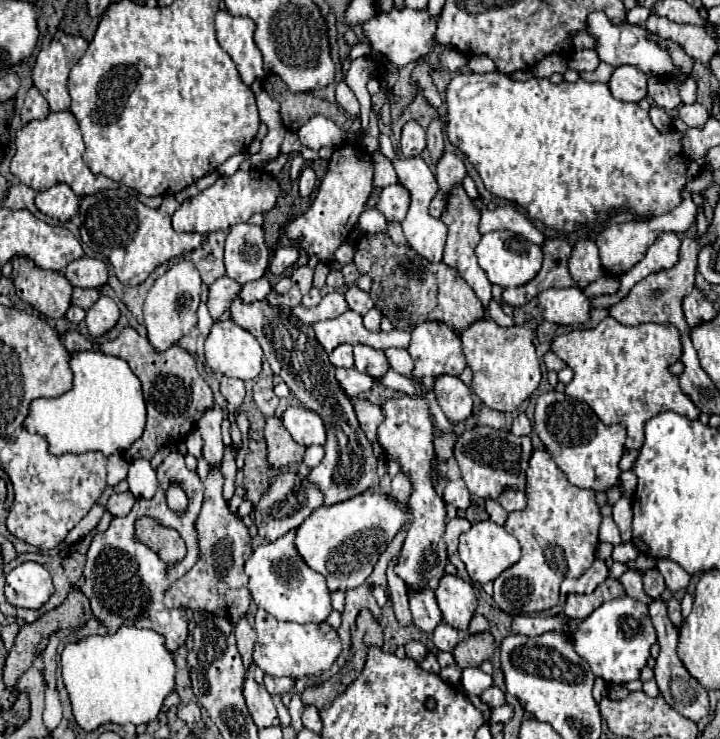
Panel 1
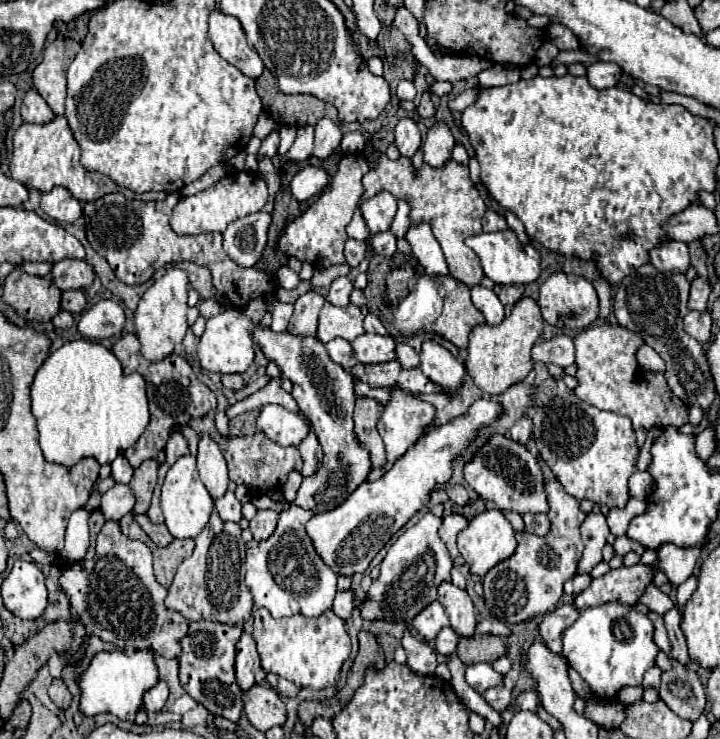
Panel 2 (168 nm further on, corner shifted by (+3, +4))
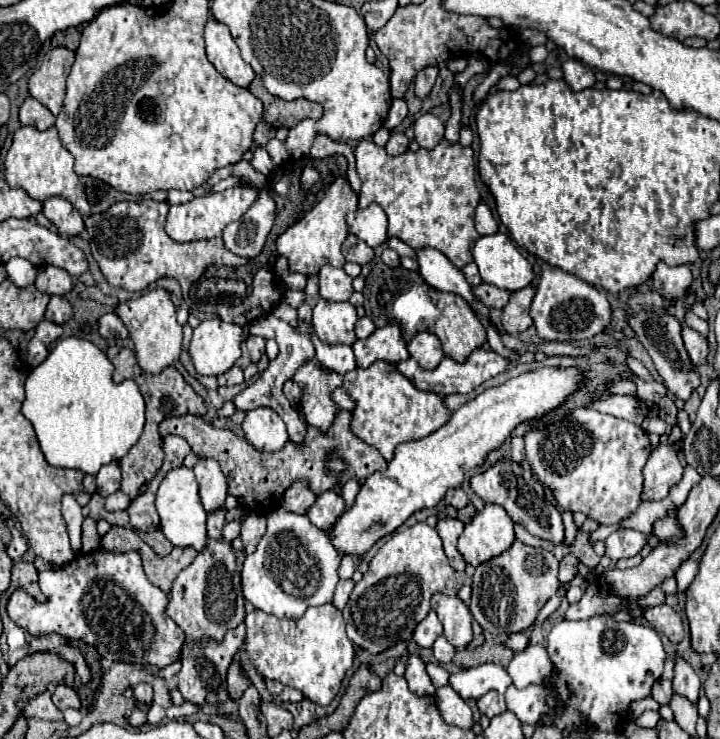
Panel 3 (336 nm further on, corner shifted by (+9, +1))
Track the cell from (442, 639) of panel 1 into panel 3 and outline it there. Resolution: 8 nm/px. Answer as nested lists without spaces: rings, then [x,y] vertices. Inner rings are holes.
[[[439,636],[439,638],[435,640],[435,644],[433,644],[433,654],[435,654],[437,662],[441,662],[441,664],[451,662],[453,656],[455,656],[455,646],[449,644],[445,636]]]

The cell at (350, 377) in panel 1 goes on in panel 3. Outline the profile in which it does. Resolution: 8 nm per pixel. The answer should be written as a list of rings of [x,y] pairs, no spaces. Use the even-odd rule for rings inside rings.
[[[479,348],[479,350],[475,350],[475,352],[467,358],[467,362],[463,362],[463,364],[457,364],[457,362],[453,362],[453,358],[445,356],[433,370],[425,370],[425,368],[421,368],[413,358],[409,358],[409,360],[405,360],[405,362],[399,362],[397,368],[399,368],[399,372],[405,374],[419,390],[431,390],[431,392],[435,392],[435,394],[439,394],[439,396],[449,396],[449,394],[455,394],[455,392],[457,392],[457,394],[469,394],[471,390],[475,390],[475,388],[477,388],[479,384],[483,384],[485,380],[489,380],[489,378],[497,376],[499,372],[503,372],[503,370],[507,368],[507,364],[509,364],[509,358],[497,354],[495,350],[491,350],[491,348]]]

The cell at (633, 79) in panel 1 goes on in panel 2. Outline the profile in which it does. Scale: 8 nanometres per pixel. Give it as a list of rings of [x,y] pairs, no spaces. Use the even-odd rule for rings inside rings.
[[[597,61],[593,65],[587,67],[587,79],[589,83],[595,87],[595,89],[611,89],[611,87],[617,87],[619,85],[619,79],[621,79],[621,67],[617,63],[603,63],[603,61]]]

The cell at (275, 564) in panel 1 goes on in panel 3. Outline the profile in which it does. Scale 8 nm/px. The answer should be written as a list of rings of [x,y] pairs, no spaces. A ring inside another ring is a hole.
[[[277,508],[267,516],[267,532],[257,544],[257,550],[245,558],[241,570],[243,594],[257,610],[277,618],[297,620],[309,606],[321,606],[333,598],[339,582],[339,562],[341,554],[335,550],[329,536],[317,530],[307,516]]]

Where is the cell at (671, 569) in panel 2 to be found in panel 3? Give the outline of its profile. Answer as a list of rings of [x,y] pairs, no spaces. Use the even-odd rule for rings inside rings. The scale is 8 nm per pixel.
[[[673,516],[659,518],[653,524],[653,532],[659,536],[659,540],[675,540],[675,538],[681,536],[681,528],[677,526],[677,522],[675,522]]]

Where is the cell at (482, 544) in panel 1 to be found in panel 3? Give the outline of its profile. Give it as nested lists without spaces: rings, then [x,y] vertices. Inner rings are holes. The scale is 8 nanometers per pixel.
[[[487,504],[471,522],[465,524],[457,548],[467,564],[479,566],[481,562],[509,550],[513,542],[513,520],[505,508],[499,504]]]

